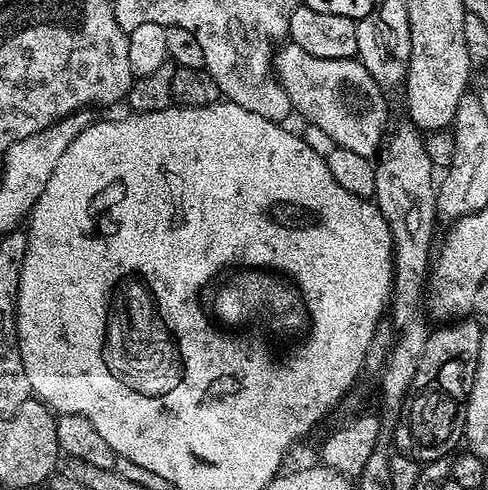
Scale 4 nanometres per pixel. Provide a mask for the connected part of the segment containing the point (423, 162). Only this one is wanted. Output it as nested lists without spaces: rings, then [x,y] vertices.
[[[409,120],[390,127],[380,147],[374,176],[373,199],[386,223],[389,224],[392,244],[392,301],[389,314],[396,336],[377,385],[379,410],[377,416],[384,431],[392,431],[399,418],[404,396],[416,375],[417,364],[425,350],[430,334],[423,311],[425,283],[429,276],[431,244],[435,224],[439,222],[436,206],[437,191],[433,164],[427,152],[422,131]]]

